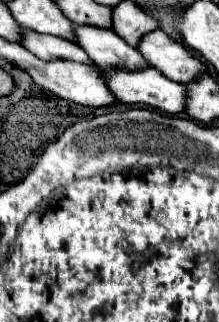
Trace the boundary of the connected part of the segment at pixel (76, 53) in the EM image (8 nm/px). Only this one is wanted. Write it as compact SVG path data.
M24 31L22 47L26 47L38 59L44 59L44 61L66 59L66 61L92 65L92 59L86 55L86 51L82 47L78 47L76 43L68 43L66 39L56 39L52 35L40 35L36 31Z

